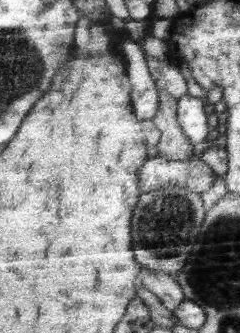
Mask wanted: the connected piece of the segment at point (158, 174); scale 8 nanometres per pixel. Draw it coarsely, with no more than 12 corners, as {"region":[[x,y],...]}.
{"region":[[153,153],[143,165],[142,194],[178,185],[202,195],[216,181],[201,160]]}

